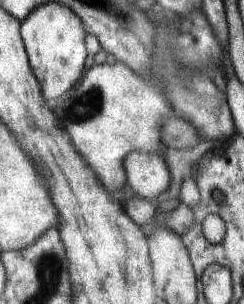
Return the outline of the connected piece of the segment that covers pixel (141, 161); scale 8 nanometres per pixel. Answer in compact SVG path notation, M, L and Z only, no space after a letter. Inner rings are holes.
M130 152L125 158L124 167L128 179L125 184L139 197L156 200L159 194L169 189L172 178L161 152Z

